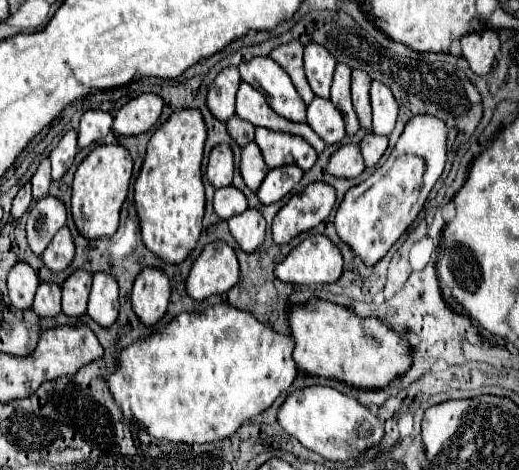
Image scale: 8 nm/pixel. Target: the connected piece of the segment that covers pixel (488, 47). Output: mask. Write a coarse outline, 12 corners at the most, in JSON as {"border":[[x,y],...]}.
{"border":[[497,32],[467,34],[463,58],[477,76],[487,76],[501,48]]}

